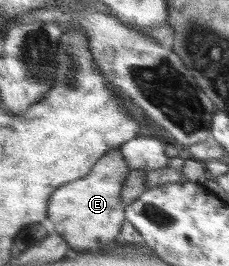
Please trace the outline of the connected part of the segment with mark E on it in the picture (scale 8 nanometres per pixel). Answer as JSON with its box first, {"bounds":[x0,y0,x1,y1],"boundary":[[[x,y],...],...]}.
{"bounds":[46,149,130,249],"boundary":[[[119,149],[106,152],[84,177],[65,183],[52,192],[48,199],[46,221],[72,249],[98,249],[113,243],[126,221],[124,202],[120,198],[122,185],[130,167]]]}

